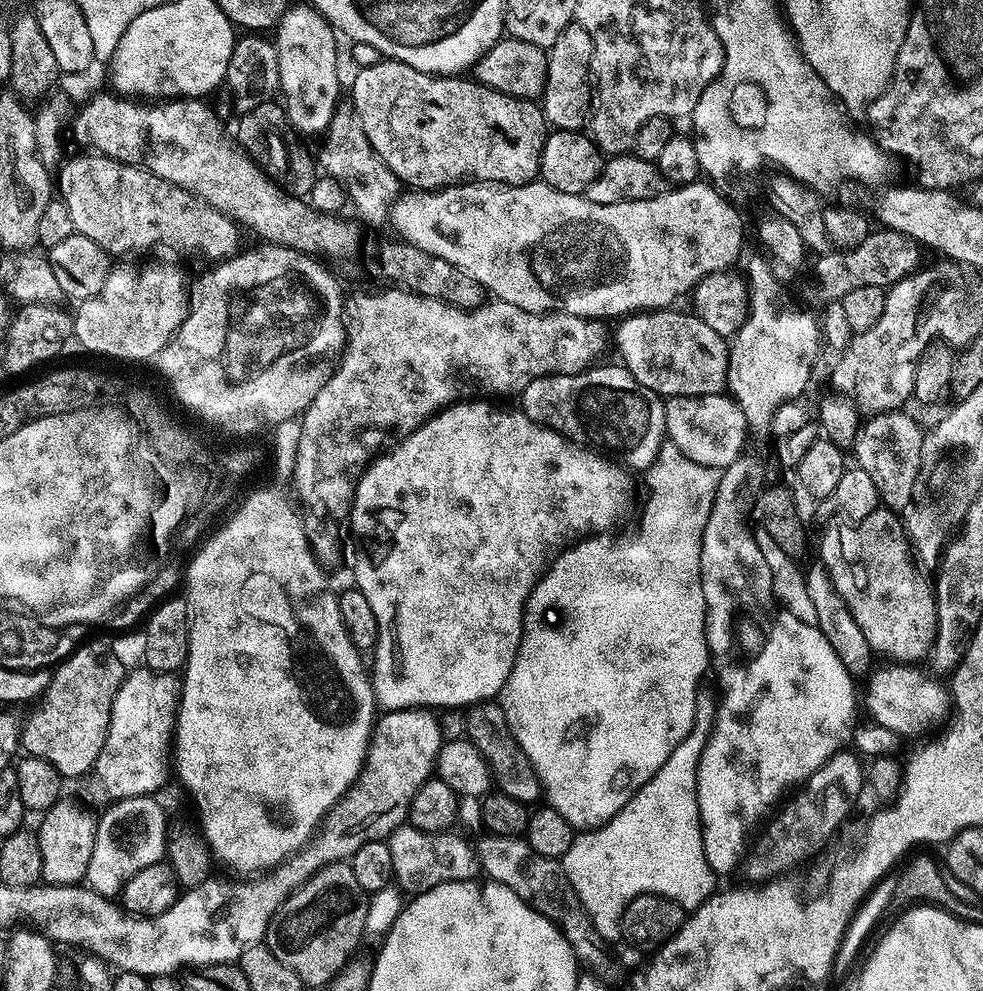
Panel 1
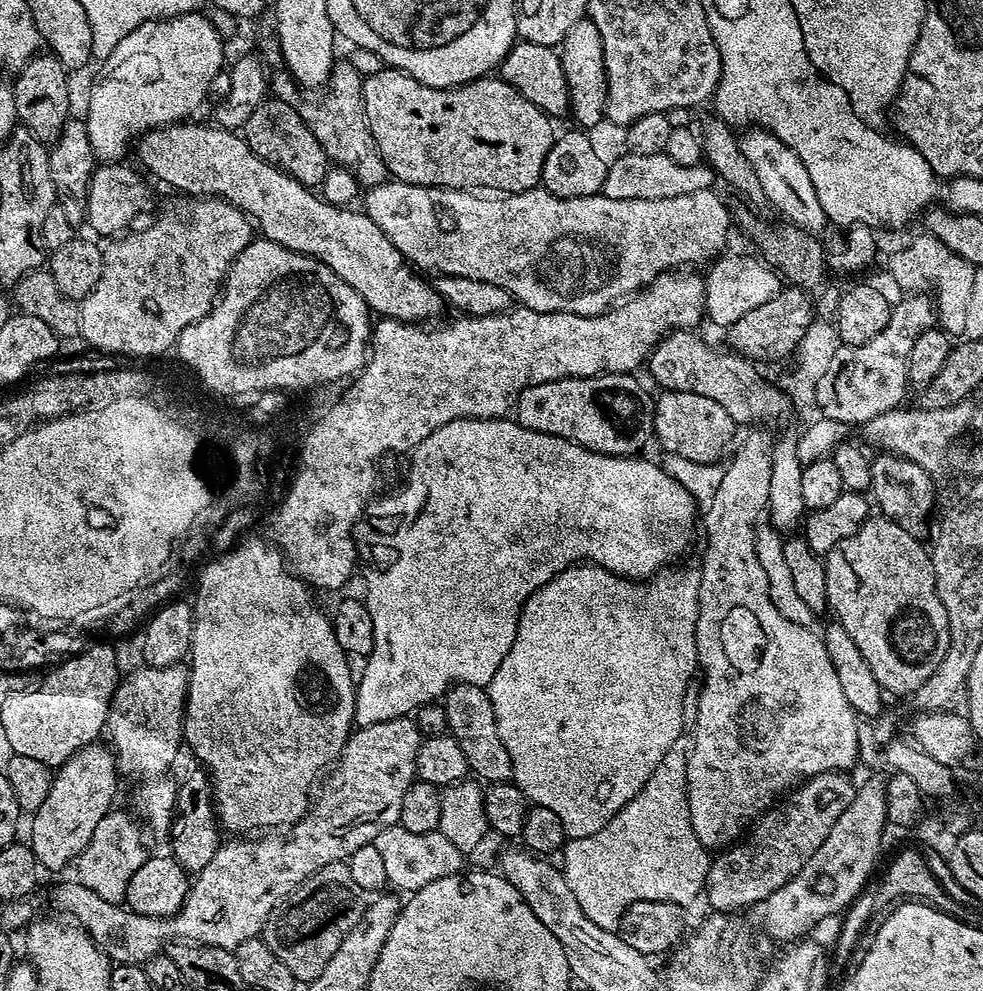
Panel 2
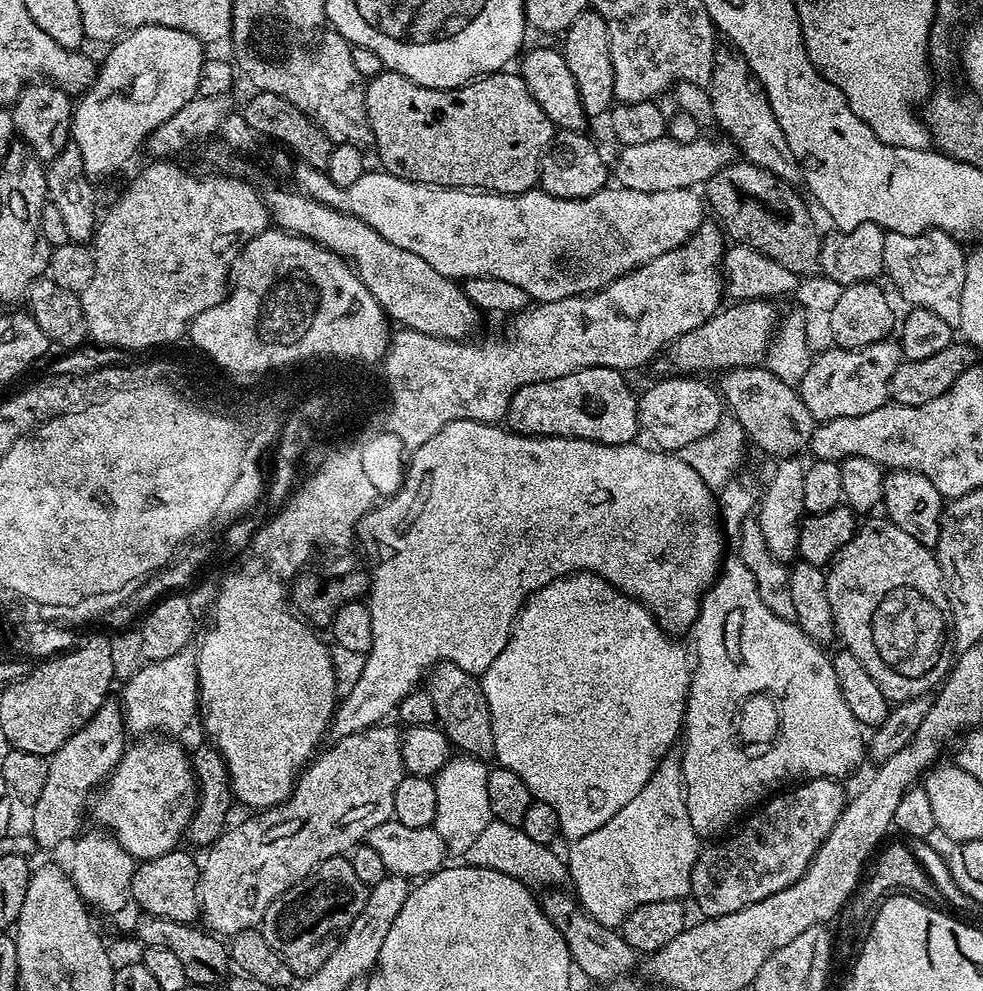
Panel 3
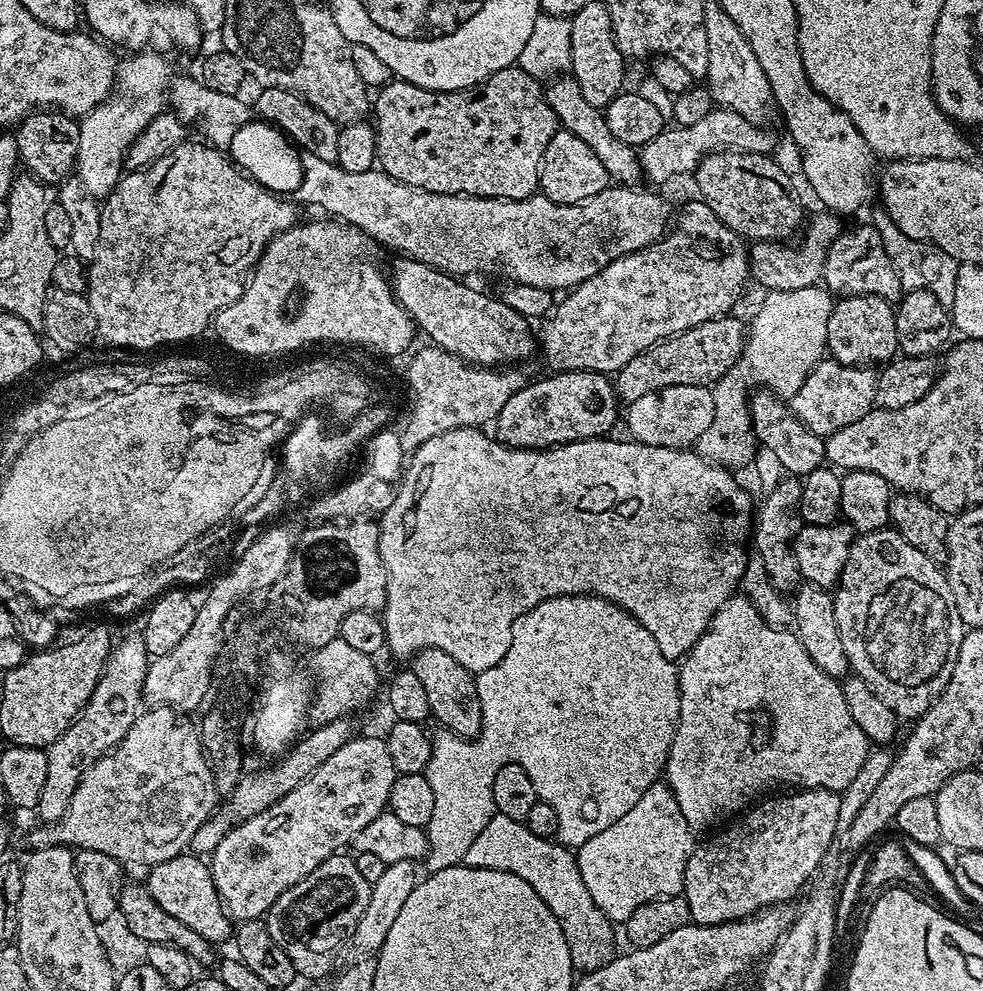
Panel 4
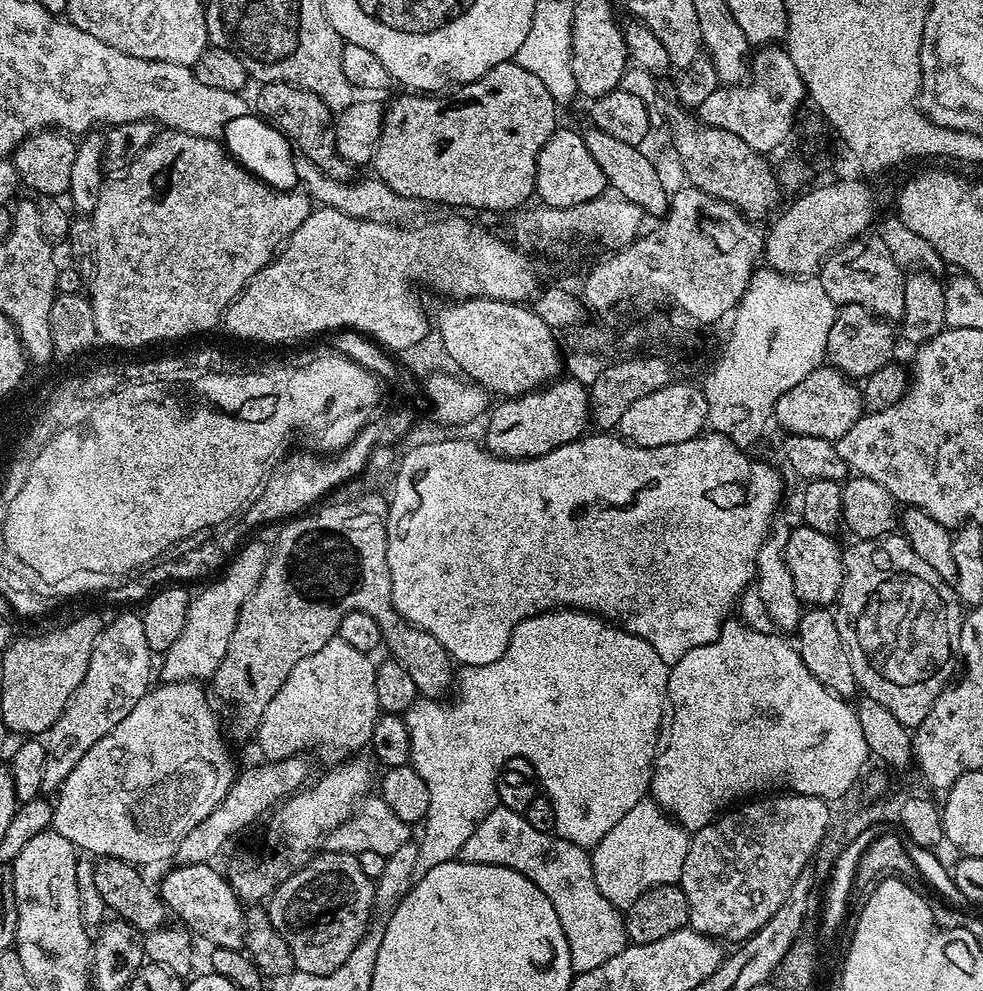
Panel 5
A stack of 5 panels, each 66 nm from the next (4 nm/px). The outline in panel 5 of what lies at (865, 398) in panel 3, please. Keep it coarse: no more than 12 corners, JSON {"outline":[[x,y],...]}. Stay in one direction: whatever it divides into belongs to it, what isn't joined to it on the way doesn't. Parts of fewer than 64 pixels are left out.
{"outline":[[821,366],[778,398],[793,436],[835,442],[865,411],[861,385]]}

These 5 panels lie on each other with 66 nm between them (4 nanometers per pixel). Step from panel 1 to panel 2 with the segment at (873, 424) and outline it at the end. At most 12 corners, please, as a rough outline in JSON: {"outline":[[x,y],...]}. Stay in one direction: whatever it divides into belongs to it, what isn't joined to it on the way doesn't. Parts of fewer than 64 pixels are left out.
{"outline":[[880,454],[870,496],[883,515],[924,538],[936,504],[933,473]]}

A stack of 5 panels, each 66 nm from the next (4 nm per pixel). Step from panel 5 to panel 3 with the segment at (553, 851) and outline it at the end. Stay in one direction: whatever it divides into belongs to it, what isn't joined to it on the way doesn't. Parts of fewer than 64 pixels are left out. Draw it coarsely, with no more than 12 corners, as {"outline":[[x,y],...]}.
{"outline":[[493,818],[463,859],[523,884],[560,886],[568,869],[523,827]]}

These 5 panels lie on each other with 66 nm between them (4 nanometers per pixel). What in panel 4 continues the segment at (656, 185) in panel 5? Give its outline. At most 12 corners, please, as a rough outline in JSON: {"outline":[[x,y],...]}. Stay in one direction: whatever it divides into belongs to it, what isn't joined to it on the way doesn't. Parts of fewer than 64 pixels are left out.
{"outline":[[572,75],[549,79],[544,97],[557,125],[578,134],[609,181],[636,186],[637,149],[614,138],[603,111]]}

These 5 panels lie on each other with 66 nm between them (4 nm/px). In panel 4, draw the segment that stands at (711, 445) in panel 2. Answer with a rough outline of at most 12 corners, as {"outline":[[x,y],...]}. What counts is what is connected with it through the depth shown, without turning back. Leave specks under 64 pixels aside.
{"outline":[[672,385],[627,405],[633,441],[695,443],[714,418],[712,388]]}

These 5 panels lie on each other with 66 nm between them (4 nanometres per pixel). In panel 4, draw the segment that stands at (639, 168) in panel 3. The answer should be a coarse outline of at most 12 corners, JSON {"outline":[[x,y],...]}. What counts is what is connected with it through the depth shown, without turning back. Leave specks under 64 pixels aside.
{"outline":[[716,106],[668,126],[641,155],[654,183],[695,173],[712,152],[767,153],[757,125]]}

